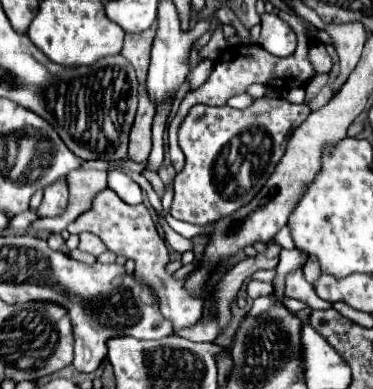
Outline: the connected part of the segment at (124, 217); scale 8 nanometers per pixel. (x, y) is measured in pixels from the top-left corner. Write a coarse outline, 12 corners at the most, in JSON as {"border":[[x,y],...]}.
{"border":[[111,189],[67,227],[95,233],[135,261],[175,331],[201,319],[203,299],[165,273],[165,241],[143,203]]}

